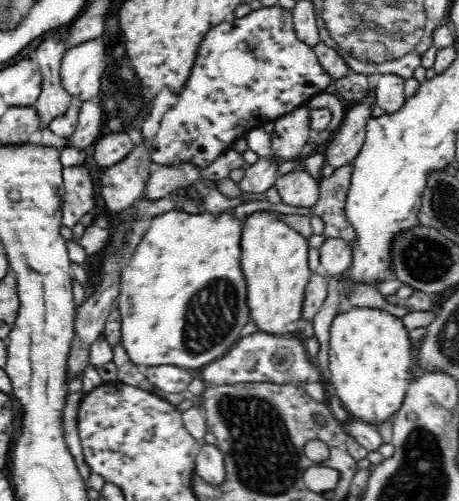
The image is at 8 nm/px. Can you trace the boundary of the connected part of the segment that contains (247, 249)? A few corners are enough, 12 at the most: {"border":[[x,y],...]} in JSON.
{"border":[[282,215],[240,236],[258,329],[301,326],[309,241]]}

